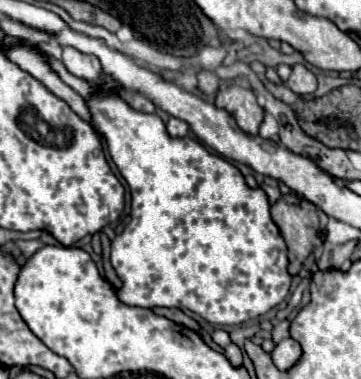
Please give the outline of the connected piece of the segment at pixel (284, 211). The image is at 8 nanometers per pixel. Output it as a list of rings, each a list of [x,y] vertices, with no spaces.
[[[296,193],[282,195],[270,207],[270,213],[272,213],[272,221],[280,229],[282,237],[286,241],[286,247],[288,247],[288,273],[290,275],[298,275],[298,271],[302,267],[302,261],[312,253],[312,249],[316,245],[322,243],[322,219],[324,219],[324,225],[326,225],[328,223],[328,215],[322,209],[318,209],[316,205],[312,205],[310,201],[306,201],[304,197],[296,195]]]

